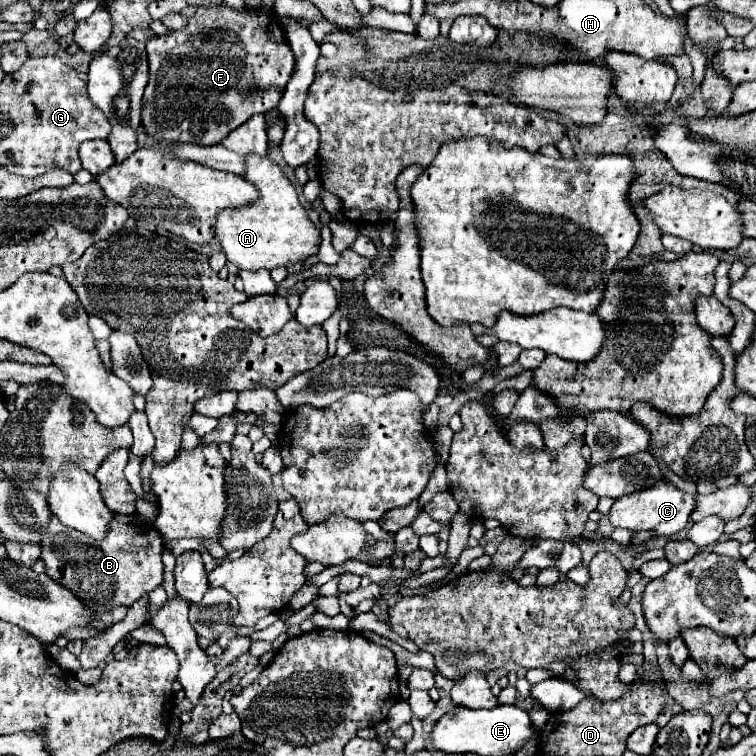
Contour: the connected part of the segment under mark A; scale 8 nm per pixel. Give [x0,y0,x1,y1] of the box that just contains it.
[214,154,320,270]

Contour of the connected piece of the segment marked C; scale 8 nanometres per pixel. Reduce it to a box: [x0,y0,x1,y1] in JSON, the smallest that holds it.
[610,480,696,536]

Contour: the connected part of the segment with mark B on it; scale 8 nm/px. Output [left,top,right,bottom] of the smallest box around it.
[42,518,164,614]

